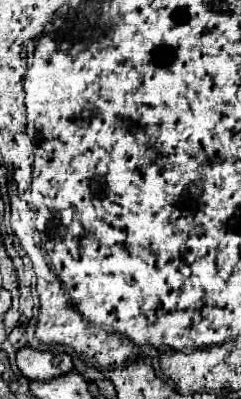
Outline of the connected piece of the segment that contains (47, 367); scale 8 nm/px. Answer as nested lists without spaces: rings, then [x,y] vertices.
[[[23,346],[17,352],[17,366],[21,374],[27,380],[43,380],[43,378],[55,378],[57,374],[65,374],[65,370],[71,370],[71,356],[65,352],[39,352],[31,346]]]

